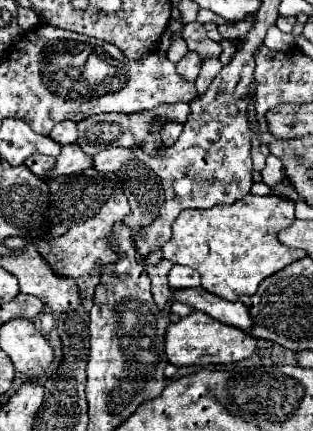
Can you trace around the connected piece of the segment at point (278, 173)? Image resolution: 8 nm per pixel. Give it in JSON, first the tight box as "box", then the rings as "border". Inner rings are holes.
{"box":[261,155,283,187],"border":[[[267,155],[267,165],[261,171],[261,175],[263,175],[263,183],[267,183],[271,187],[281,183],[281,179],[283,179],[283,163],[279,161],[279,157]]]}

